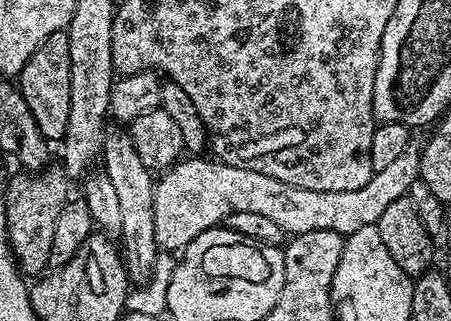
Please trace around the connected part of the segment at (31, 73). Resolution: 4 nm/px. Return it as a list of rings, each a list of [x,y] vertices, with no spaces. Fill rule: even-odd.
[[[56,30],[27,60],[19,75],[19,89],[43,138],[64,139],[71,116],[71,44],[65,30]]]

